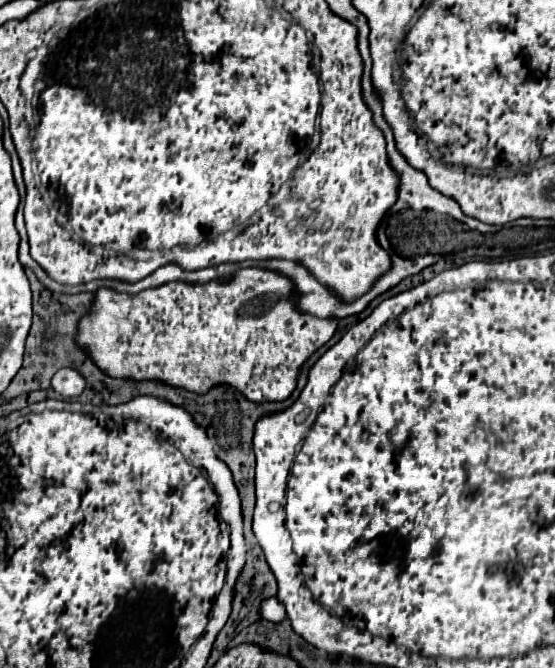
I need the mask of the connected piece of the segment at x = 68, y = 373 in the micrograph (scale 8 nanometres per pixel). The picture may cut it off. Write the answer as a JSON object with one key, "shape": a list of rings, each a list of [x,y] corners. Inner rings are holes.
{"shape":[[[61,368],[51,380],[51,388],[63,398],[73,398],[85,390],[85,378],[77,370]]]}

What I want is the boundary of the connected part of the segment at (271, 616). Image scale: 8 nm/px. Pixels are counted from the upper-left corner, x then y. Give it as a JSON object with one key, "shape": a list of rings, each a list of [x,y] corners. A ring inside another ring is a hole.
{"shape":[[[269,598],[261,604],[261,616],[273,624],[281,624],[285,620],[285,610],[277,598]]]}

